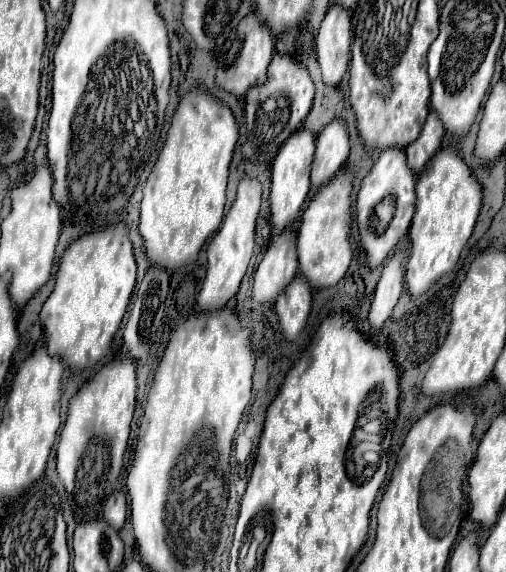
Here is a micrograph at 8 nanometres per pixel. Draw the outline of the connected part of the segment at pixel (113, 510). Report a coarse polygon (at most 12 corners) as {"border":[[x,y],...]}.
{"border":[[115,491],[103,507],[103,519],[121,529],[127,519],[123,491]]}

